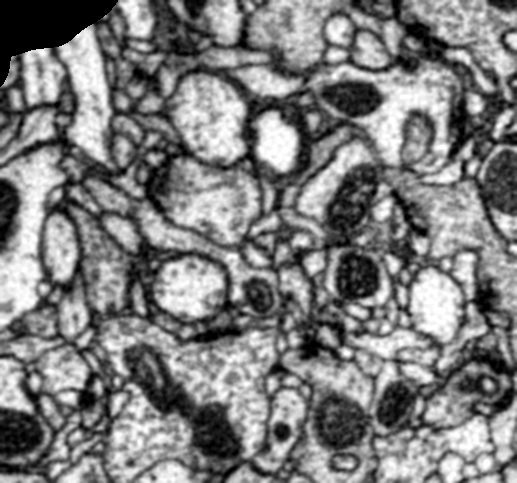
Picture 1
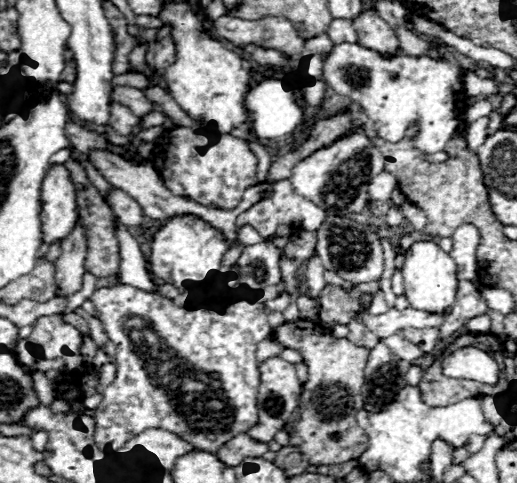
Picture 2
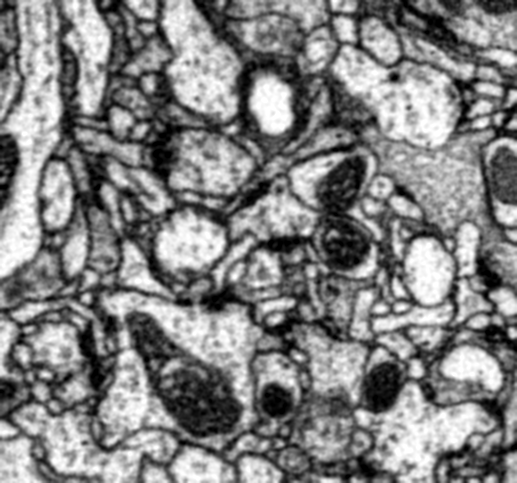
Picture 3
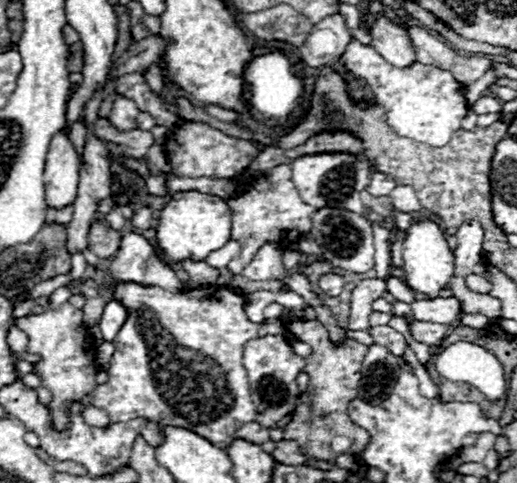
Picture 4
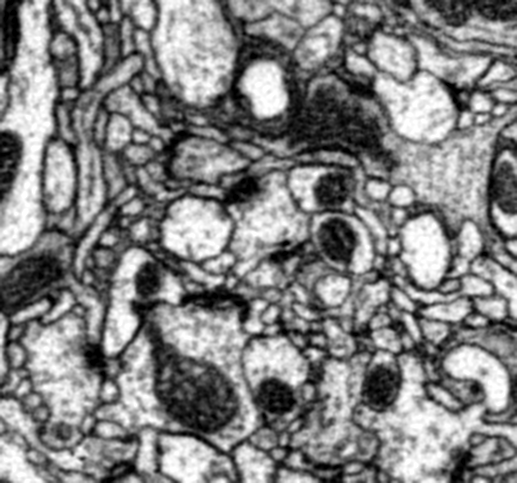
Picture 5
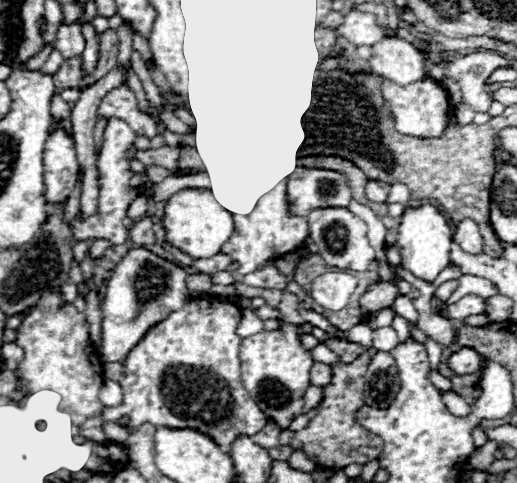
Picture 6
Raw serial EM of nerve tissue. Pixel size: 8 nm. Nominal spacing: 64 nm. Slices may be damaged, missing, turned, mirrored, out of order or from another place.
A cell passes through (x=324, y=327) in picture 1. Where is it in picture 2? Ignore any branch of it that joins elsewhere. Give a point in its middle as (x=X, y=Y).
(x=338, y=307)

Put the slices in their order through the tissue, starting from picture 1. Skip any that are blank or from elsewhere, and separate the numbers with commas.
1, 2, 3, 4, 5, 6

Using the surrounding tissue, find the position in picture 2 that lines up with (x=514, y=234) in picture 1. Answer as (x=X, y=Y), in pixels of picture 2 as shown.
(x=511, y=216)

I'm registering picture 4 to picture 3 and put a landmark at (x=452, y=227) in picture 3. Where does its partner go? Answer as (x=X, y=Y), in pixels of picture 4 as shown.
(x=453, y=225)

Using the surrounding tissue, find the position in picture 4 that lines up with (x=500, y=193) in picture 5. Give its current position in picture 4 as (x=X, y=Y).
(x=502, y=193)

